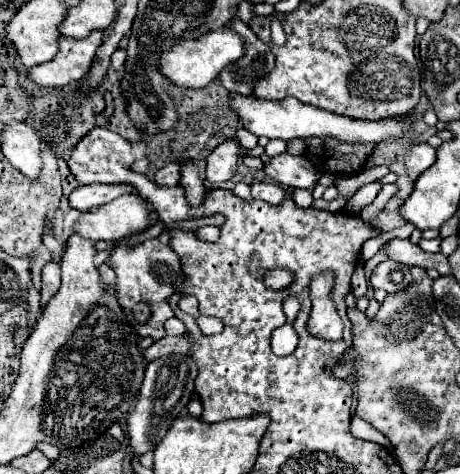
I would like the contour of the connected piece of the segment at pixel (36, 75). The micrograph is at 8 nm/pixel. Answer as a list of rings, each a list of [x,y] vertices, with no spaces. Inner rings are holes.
[[[92,31],[84,39],[62,37],[58,55],[42,65],[28,69],[28,77],[42,87],[64,87],[88,75],[102,43],[104,31]]]

